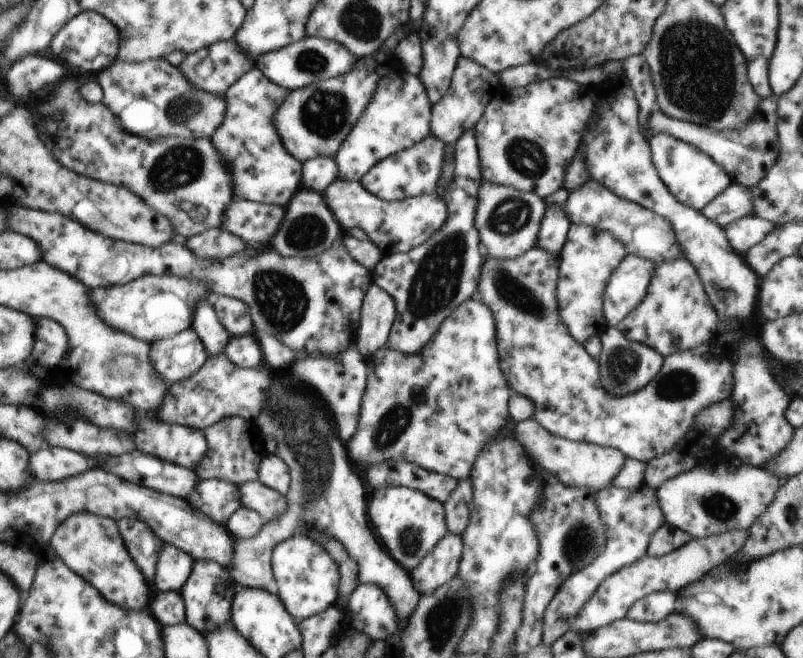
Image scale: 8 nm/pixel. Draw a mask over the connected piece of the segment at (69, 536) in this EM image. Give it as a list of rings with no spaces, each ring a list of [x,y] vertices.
[[[76,512],[68,516],[50,540],[54,552],[74,570],[75,574],[86,578],[108,602],[120,606],[122,610],[144,610],[149,607],[153,592],[148,588],[146,578],[130,557],[116,521],[90,512]]]

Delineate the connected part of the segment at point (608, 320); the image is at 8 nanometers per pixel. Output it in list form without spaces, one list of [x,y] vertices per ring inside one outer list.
[[[629,254],[612,272],[602,296],[603,324],[616,327],[646,296],[656,265]]]

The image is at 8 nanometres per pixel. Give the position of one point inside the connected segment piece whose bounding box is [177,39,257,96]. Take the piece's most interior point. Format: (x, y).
(214, 69)

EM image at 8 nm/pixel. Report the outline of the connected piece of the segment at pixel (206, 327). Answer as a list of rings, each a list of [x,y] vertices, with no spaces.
[[[204,298],[202,302],[198,302],[191,329],[196,332],[206,348],[207,356],[216,356],[220,352],[225,352],[231,335],[216,317],[211,299]]]

